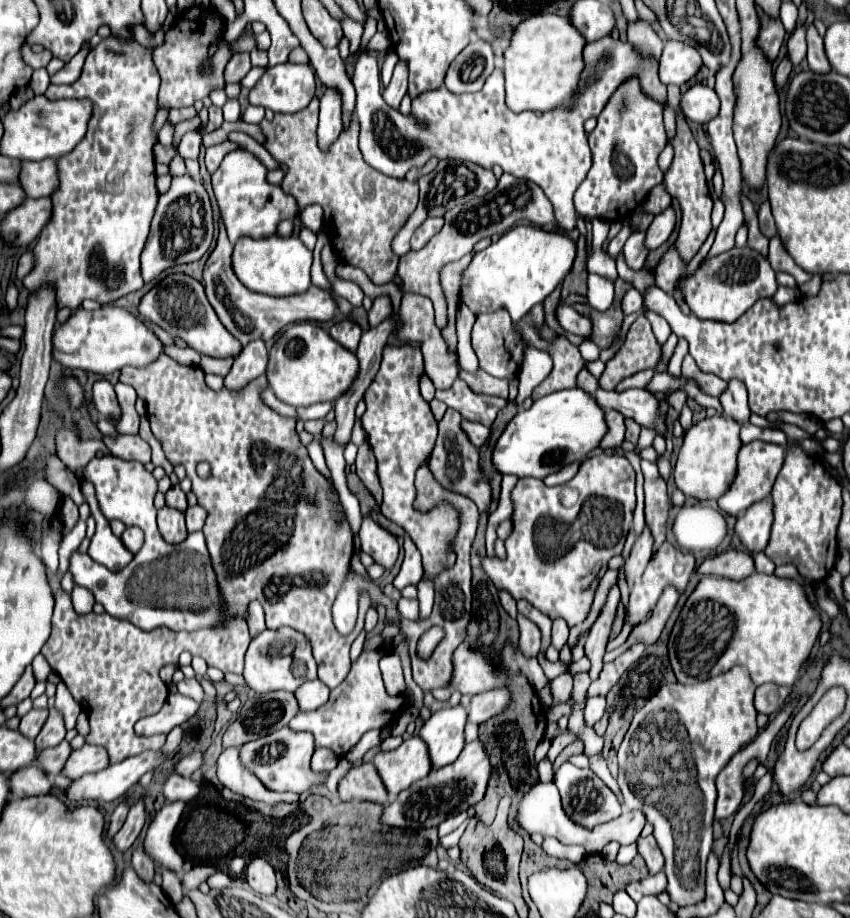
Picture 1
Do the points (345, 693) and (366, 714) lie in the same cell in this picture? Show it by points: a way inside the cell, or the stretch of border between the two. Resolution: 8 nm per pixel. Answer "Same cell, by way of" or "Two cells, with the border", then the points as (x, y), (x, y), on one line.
Same cell, by way of (360, 699)

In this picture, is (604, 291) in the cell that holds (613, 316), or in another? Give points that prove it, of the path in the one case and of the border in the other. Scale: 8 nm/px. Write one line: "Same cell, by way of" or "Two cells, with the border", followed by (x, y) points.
Two cells, with the border (588, 303), (596, 310), (608, 310), (615, 296), (614, 282)

